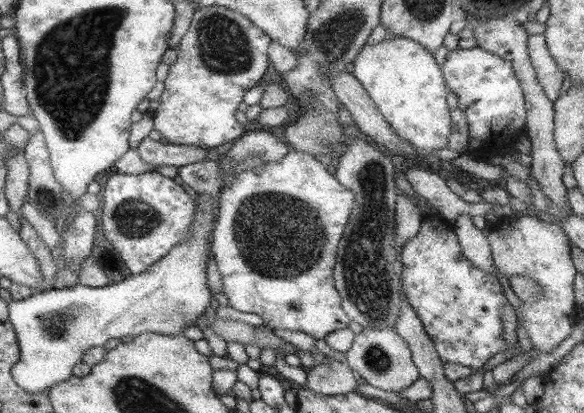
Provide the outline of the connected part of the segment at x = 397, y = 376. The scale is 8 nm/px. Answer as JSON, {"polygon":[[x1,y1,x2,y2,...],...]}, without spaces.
{"polygon":[[395,327,385,330,363,329,356,335,344,361,357,372,360,379,387,392,401,392,420,378,414,365,413,351]]}

